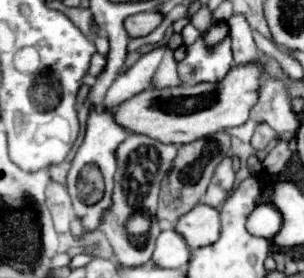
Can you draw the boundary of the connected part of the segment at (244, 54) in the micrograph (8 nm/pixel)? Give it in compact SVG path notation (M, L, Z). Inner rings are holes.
M232 16L230 24L232 24L232 36L230 38L232 38L234 62L236 64L248 64L248 60L256 60L256 56L260 56L260 52L254 44L250 24L240 16Z

